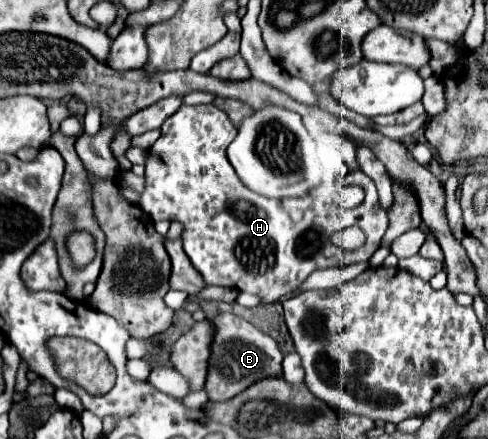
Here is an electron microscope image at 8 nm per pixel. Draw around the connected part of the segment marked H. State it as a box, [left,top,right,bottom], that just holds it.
[141,104,387,304]

